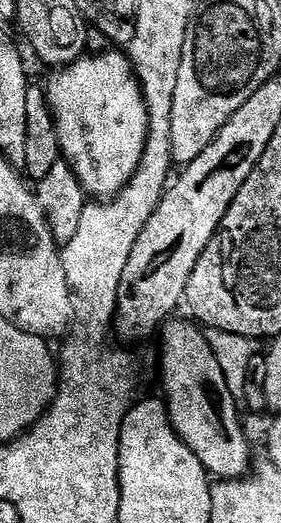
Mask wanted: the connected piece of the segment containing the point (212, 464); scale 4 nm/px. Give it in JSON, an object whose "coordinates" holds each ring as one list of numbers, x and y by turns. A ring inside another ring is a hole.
{"coordinates":[[170,320,165,323,160,331,161,338,161,386,165,407,169,409,169,419,175,428,175,432,199,456,199,460,205,465,205,469,217,480,230,478,244,478,250,473,249,462,249,438,241,427,241,418,237,415,238,399,227,388,227,376,223,376,223,368,219,368,219,360,215,360,215,352,211,352,211,344,206,331,200,325,189,322,177,322]]}

